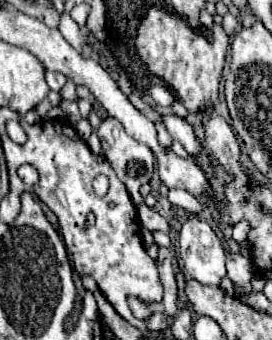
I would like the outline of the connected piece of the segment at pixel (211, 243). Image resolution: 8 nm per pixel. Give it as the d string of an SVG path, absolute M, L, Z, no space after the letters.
M188 219L180 231L180 257L186 273L202 285L220 285L226 275L224 245L206 221Z

